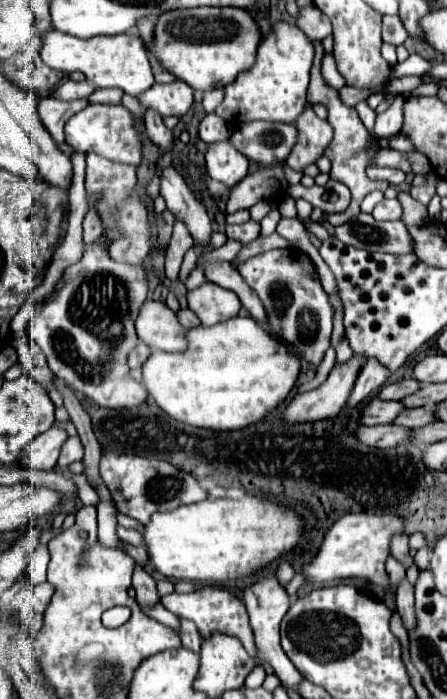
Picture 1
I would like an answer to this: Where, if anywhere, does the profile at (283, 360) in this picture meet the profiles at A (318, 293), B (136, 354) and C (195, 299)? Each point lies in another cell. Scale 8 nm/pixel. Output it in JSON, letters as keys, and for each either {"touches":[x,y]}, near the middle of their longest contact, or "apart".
{"A":{"touches":[283,342]},"B":{"touches":[145,359]},"C":{"touches":[220,322]}}

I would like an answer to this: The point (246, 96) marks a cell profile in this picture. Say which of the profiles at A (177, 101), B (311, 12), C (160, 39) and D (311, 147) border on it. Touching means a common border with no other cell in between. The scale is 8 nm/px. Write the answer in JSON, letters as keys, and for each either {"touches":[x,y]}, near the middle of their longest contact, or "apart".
{"A":"apart","B":{"touches":[304,32]},"C":{"touches":[250,68]},"D":{"touches":[301,114]}}

